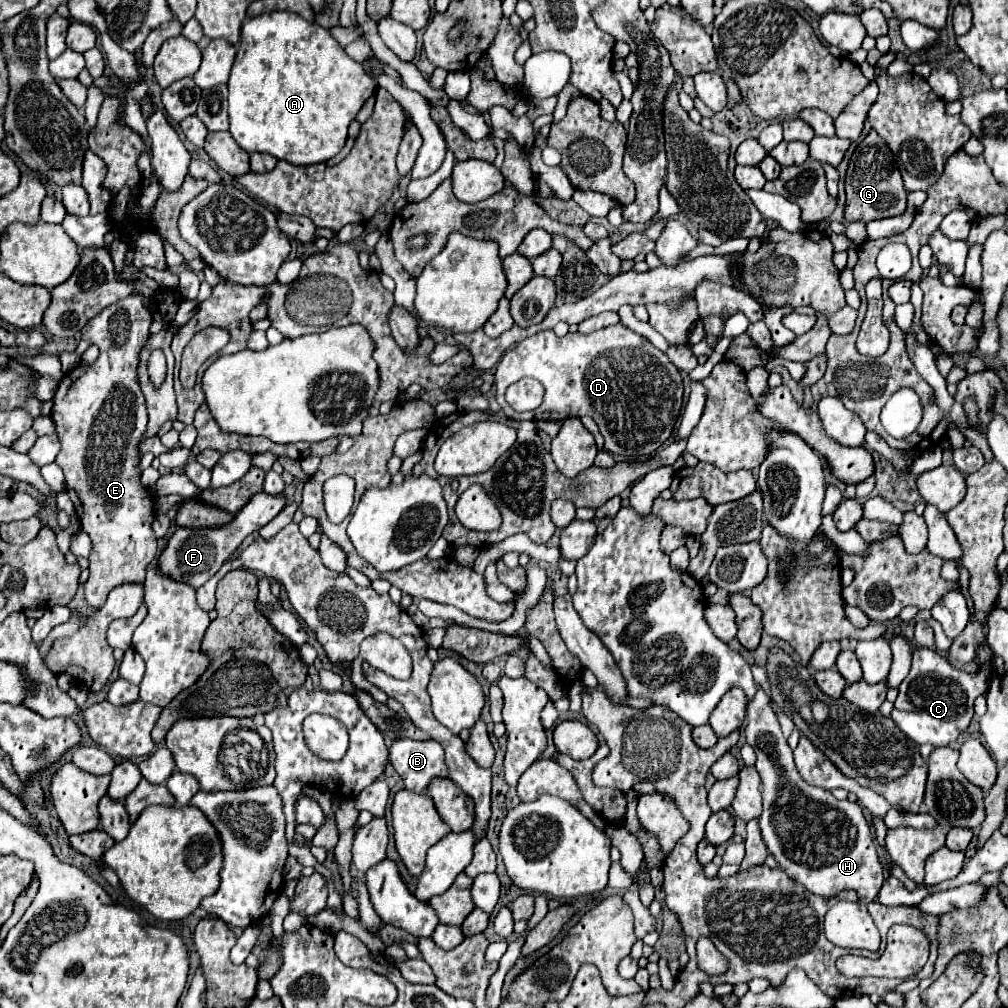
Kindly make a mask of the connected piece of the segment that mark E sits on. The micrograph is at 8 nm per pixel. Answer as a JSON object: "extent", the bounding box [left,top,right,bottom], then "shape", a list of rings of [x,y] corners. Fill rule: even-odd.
{"extent":[51,295,157,607],"shape":[[[129,295],[127,299],[103,309],[97,317],[93,317],[81,331],[81,339],[91,341],[91,345],[99,347],[99,359],[91,367],[77,367],[69,371],[57,387],[53,397],[51,419],[55,421],[55,429],[59,435],[61,451],[55,463],[65,473],[65,487],[75,503],[75,513],[79,517],[79,525],[85,533],[89,533],[93,541],[93,553],[89,555],[89,579],[85,583],[85,599],[93,607],[101,607],[109,595],[109,591],[121,583],[141,583],[145,581],[147,565],[157,555],[157,539],[151,531],[153,523],[153,495],[139,481],[139,455],[137,445],[143,439],[147,427],[147,405],[145,395],[141,393],[137,379],[139,351],[149,339],[151,313],[143,307],[139,295]]]}

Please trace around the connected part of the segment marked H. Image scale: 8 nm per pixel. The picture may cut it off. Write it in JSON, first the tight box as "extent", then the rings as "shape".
{"extent":[745,685,883,903],"shape":[[[757,685],[755,697],[747,705],[747,725],[745,725],[747,743],[757,753],[757,771],[761,775],[761,787],[763,787],[763,819],[761,819],[761,833],[763,841],[769,849],[769,853],[777,859],[779,867],[793,879],[799,881],[805,889],[809,889],[815,895],[821,897],[837,897],[841,891],[853,889],[859,893],[859,899],[863,903],[871,903],[877,899],[881,881],[883,881],[883,869],[877,857],[877,849],[871,839],[869,825],[863,817],[863,811],[857,803],[851,801],[837,801],[829,791],[807,785],[801,775],[795,769],[791,747],[787,745],[785,737],[781,735],[781,727],[775,715],[775,709],[771,707],[771,701],[761,685]]]}

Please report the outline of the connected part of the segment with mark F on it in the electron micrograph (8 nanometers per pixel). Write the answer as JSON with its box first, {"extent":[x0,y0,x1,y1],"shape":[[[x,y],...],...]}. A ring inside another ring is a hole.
{"extent":[157,493,285,589],"shape":[[[255,493],[247,505],[243,505],[231,523],[221,525],[217,529],[185,529],[185,527],[177,527],[175,533],[171,535],[171,539],[167,541],[165,549],[161,551],[161,555],[157,557],[157,569],[171,577],[173,581],[183,581],[187,585],[191,585],[193,589],[199,589],[205,581],[209,581],[219,569],[221,565],[235,553],[235,549],[241,545],[241,541],[251,535],[253,531],[261,529],[263,525],[267,525],[281,509],[285,507],[285,499],[281,495],[267,495],[267,493]]]}

